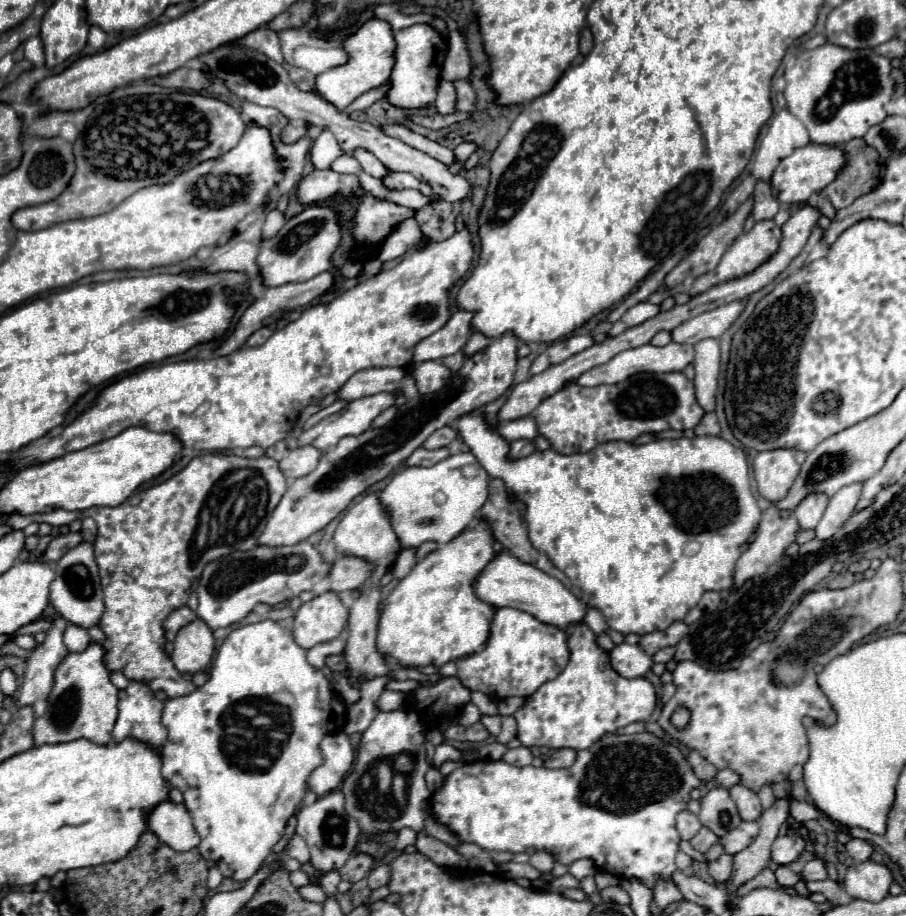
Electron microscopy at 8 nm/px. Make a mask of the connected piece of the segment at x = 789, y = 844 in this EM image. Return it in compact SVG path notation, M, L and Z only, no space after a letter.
M780 836L774 840L770 850L770 864L774 866L786 866L798 858L798 854L804 850L804 840L798 836Z

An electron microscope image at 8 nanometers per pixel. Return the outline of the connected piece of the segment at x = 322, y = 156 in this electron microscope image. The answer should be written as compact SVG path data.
M327 129L314 140L314 144L310 148L310 160L312 160L314 168L320 168L320 170L330 168L330 164L342 154L344 154L344 150L340 148L338 140Z

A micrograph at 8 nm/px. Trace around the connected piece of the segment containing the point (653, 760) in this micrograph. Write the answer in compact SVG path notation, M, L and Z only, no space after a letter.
M614 732L600 738L590 748L580 750L570 768L518 768L504 760L466 762L448 774L442 786L432 794L432 814L462 842L478 844L484 850L508 850L514 854L546 850L560 864L572 864L578 858L592 858L598 870L614 876L636 878L652 888L658 874L670 878L676 870L674 858L680 836L674 820L680 810L686 810L690 790L698 786L700 780L694 776L688 760L676 746L666 744L648 732L632 736Z

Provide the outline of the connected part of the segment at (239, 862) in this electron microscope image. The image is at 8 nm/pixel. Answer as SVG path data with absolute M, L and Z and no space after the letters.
M262 620L256 624L246 624L242 628L232 630L226 640L222 642L222 646L216 652L216 658L212 662L212 672L210 678L206 680L204 686L196 688L194 692L180 696L180 698L170 698L164 702L164 714L162 714L162 724L168 728L168 738L164 742L164 746L160 748L160 758L162 758L162 776L168 780L170 786L178 788L184 796L184 806L188 808L192 820L194 820L194 828L196 834L200 838L198 844L198 852L212 862L226 862L228 868L232 870L232 878L238 882L248 880L260 866L262 862L272 854L274 844L282 838L284 834L284 826L288 822L290 816L296 814L298 804L302 802L304 794L306 794L306 780L312 772L312 768L322 764L322 756L320 756L320 740L328 734L328 732L336 732L342 724L344 724L344 714L346 708L342 704L342 700L334 694L328 678L324 676L321 670L314 668L308 664L306 660L306 650L300 648L294 640L292 634L288 630L284 630L278 622L274 620Z

